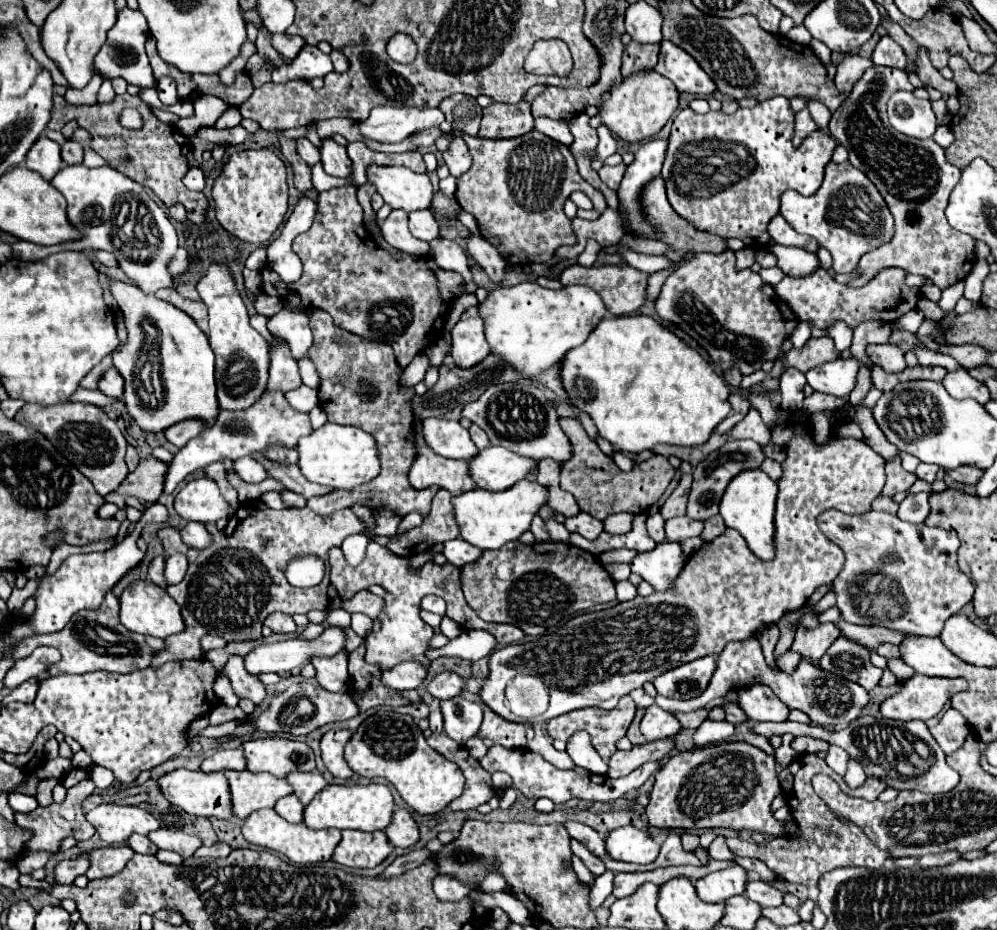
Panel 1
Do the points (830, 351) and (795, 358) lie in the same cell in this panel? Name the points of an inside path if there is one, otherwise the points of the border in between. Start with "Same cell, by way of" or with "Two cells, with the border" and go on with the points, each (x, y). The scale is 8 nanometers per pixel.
Same cell, by way of (811, 351)

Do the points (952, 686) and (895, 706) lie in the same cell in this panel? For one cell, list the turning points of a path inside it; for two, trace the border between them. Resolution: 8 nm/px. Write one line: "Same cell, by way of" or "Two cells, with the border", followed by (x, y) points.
Same cell, by way of (923, 691)

